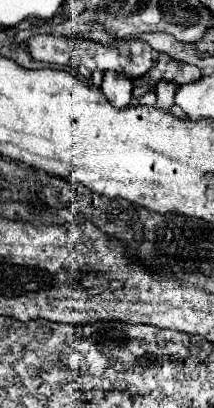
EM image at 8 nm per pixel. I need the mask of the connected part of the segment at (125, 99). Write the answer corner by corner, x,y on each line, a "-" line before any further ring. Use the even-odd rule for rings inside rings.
107,71
103,77
103,85
101,91
105,93
105,97
109,99
111,105
123,109
131,103
131,89
133,89
133,81
127,79
123,73
117,71

